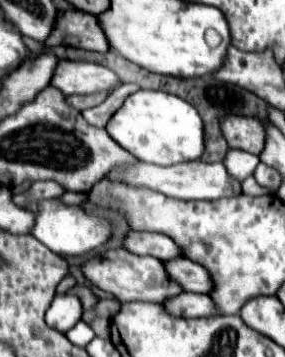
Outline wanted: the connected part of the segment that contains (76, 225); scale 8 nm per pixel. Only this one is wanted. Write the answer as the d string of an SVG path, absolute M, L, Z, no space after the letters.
M57 199L49 201L35 201L27 207L29 211L37 213L37 223L33 227L35 239L39 239L43 245L47 245L57 255L83 255L89 249L95 249L105 243L105 239L111 235L111 225L91 213L85 213L81 207L67 207L59 203Z

